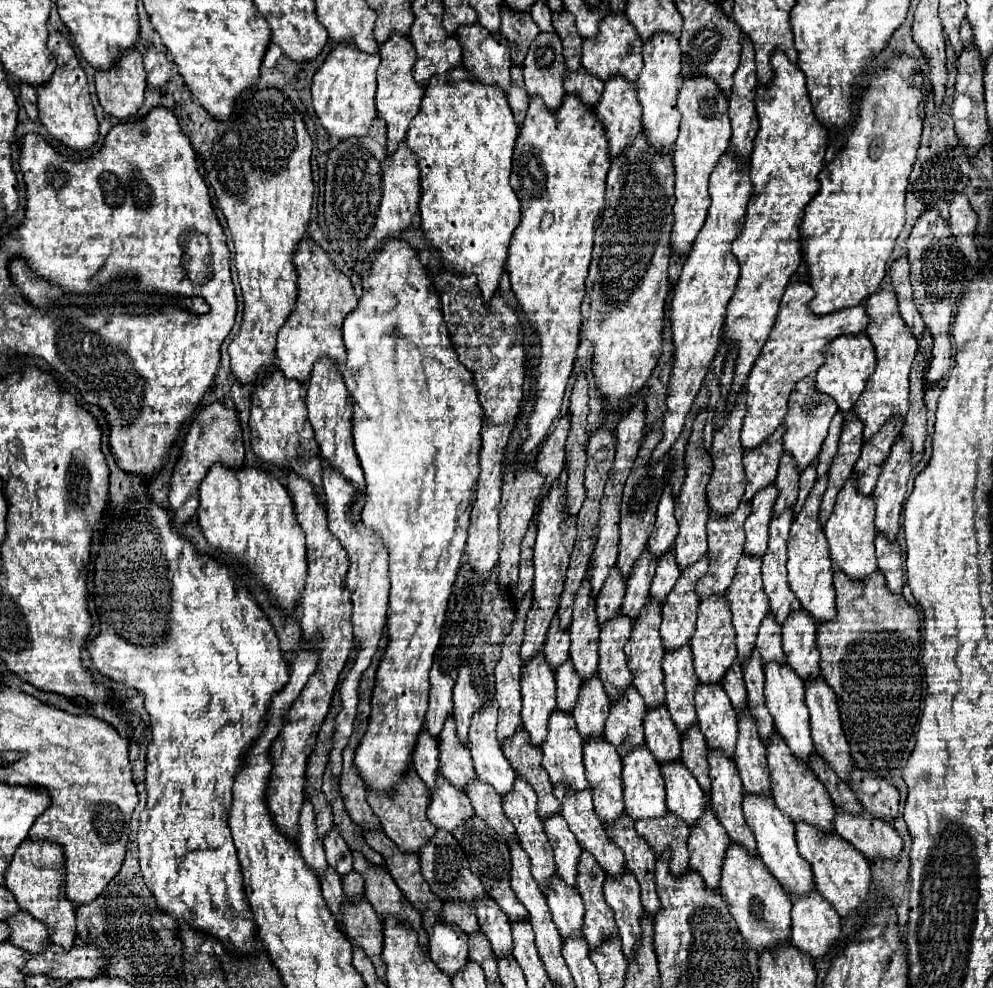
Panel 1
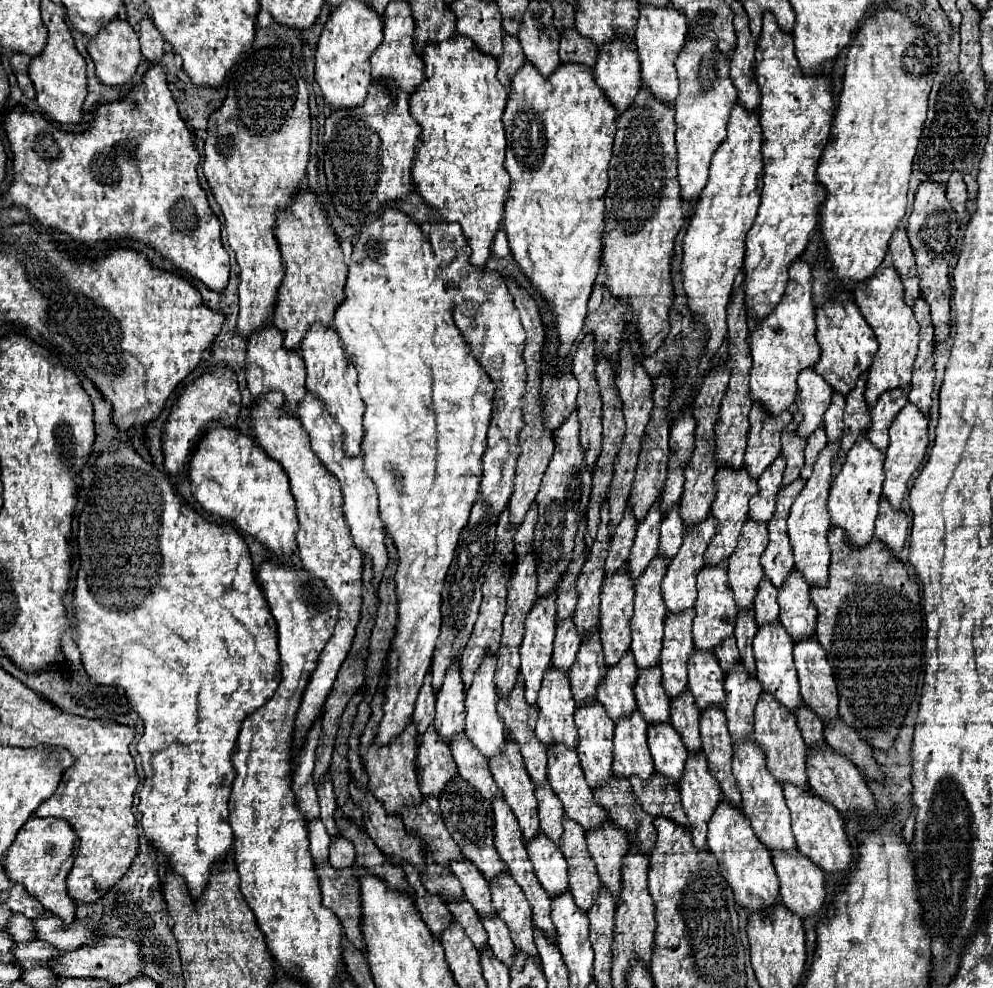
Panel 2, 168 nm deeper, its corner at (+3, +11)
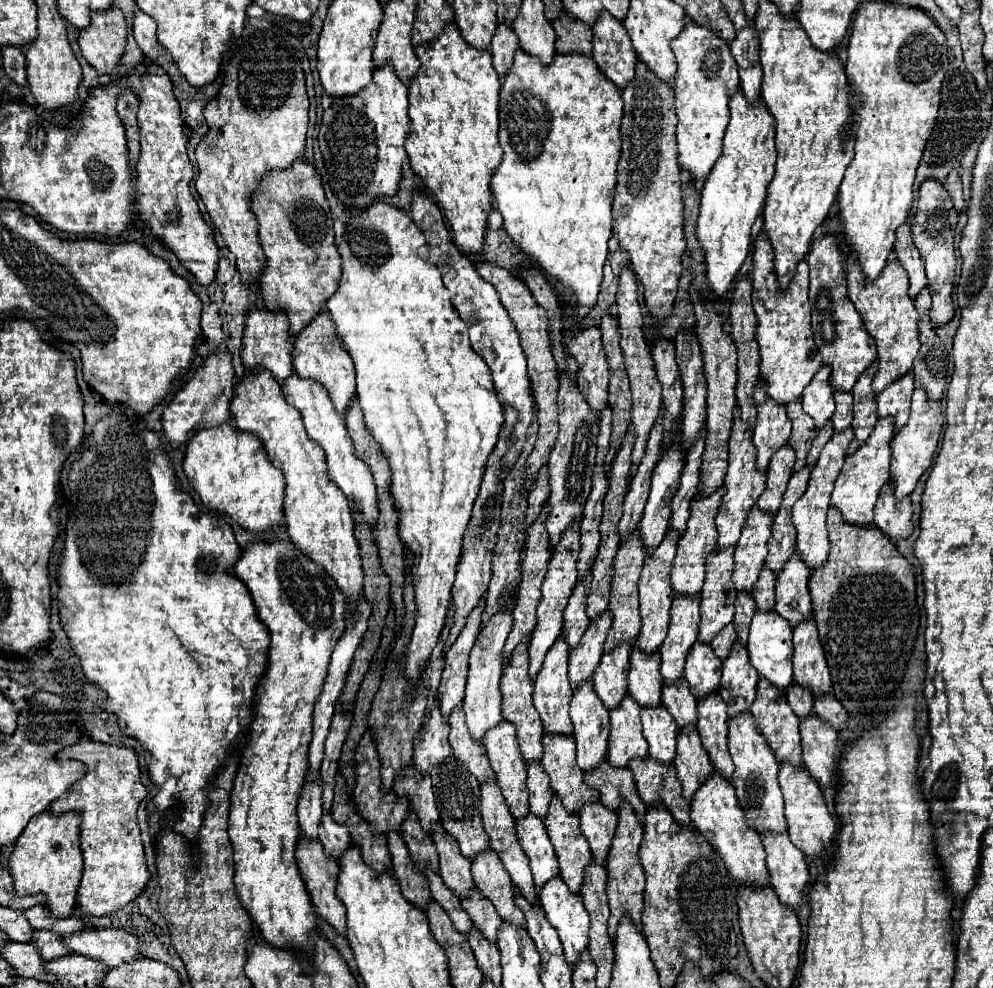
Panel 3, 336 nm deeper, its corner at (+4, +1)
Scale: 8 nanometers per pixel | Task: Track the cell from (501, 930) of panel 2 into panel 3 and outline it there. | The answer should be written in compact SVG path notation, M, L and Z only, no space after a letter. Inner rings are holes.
M477 889L473 891L473 895L469 895L469 899L463 899L461 905L465 913L471 917L473 925L485 935L485 939L491 943L497 943L497 935L501 929L501 917L493 911L493 905L489 905L487 899L479 895Z

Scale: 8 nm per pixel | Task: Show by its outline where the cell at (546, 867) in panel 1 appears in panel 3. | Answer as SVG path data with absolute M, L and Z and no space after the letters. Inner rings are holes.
M501 721L497 729L487 731L483 745L487 749L487 757L491 761L491 769L497 775L497 785L501 787L501 793L515 817L515 821L525 819L525 815L529 813L529 797L527 797L527 787L525 787L525 779L527 779L527 765L521 757L519 751L519 743L517 743L517 735L515 735L515 727L509 721Z

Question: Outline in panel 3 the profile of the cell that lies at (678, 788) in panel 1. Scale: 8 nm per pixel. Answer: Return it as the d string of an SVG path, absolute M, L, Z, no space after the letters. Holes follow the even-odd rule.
M661 707L661 711L641 711L643 735L649 743L649 757L657 763L671 765L675 759L675 741L677 727L673 727L673 719Z

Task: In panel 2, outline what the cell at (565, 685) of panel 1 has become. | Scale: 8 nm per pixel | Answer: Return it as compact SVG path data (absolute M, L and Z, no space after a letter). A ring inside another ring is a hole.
M572 617L558 621L556 623L556 639L554 639L554 655L552 655L552 665L564 673L570 671L574 657L578 653L582 639L578 637L578 631L574 629Z

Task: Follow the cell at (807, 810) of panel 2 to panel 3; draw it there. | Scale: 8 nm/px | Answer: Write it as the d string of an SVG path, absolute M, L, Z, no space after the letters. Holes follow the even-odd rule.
M791 765L779 767L779 785L785 799L785 819L789 825L789 839L805 853L809 861L813 861L833 845L835 835L835 821L823 801L823 793L817 787L817 783L813 783L811 775L805 769L797 771Z

